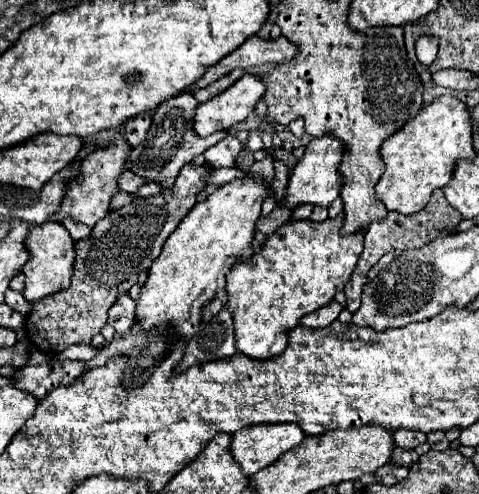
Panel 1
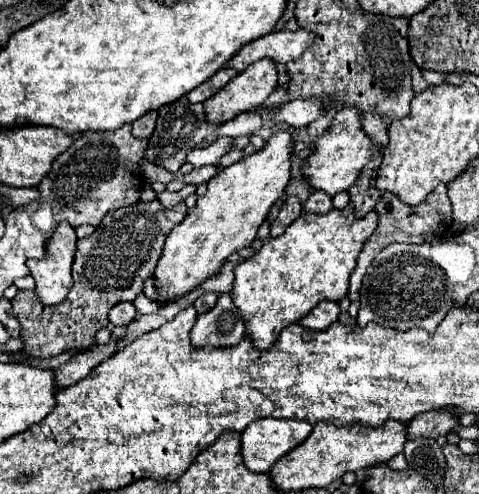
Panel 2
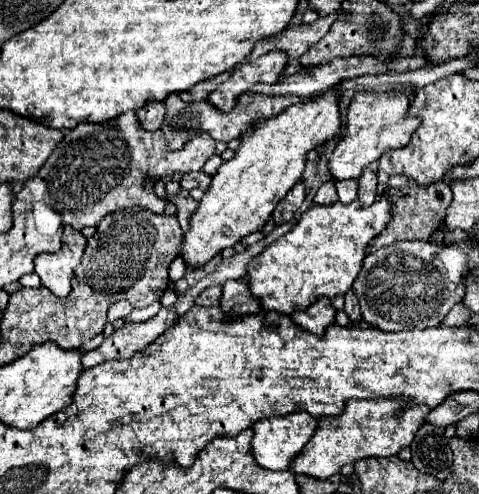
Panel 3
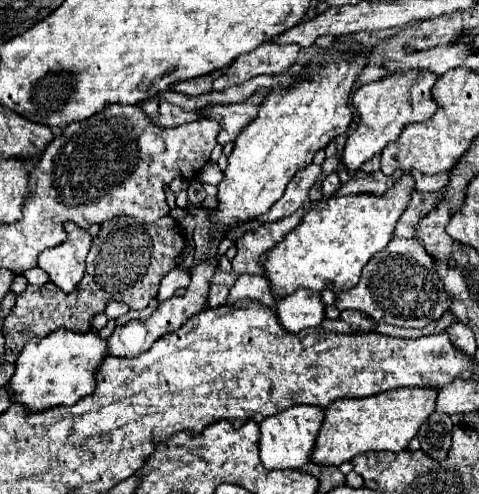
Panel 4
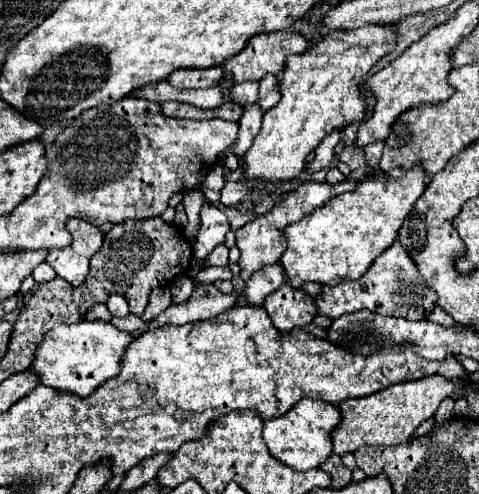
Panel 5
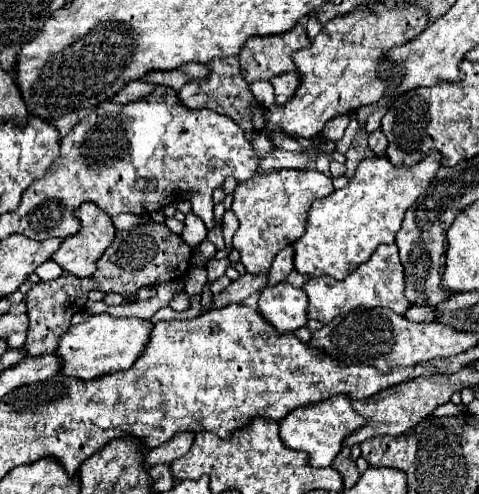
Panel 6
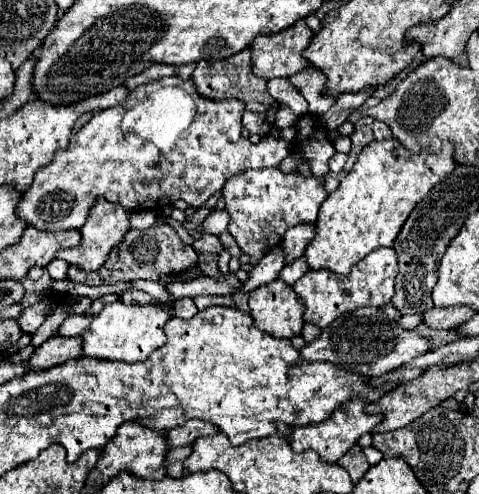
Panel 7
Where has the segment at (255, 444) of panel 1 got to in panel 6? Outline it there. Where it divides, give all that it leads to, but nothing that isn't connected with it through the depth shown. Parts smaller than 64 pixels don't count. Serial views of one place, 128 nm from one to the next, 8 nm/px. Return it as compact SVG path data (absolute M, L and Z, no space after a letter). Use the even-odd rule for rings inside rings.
M332 396L328 400L322 400L320 404L292 410L278 424L280 424L280 438L288 448L304 450L308 454L310 466L326 468L326 466L332 464L336 454L340 452L342 442L348 436L348 432L354 432L354 430L362 428L364 418L358 412L352 410L348 396Z

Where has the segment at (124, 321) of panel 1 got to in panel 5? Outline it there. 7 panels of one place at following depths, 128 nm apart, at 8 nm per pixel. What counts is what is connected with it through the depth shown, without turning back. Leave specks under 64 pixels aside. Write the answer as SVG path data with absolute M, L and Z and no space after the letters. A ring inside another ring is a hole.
M112 294L112 296L108 298L106 306L108 306L108 310L110 310L112 316L128 316L128 314L130 314L128 302L126 302L120 294Z

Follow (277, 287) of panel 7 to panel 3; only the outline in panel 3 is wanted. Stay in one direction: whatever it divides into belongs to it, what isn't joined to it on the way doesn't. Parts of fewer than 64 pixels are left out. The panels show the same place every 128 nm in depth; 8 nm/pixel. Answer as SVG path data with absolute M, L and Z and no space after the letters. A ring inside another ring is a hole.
M320 298L318 302L314 302L310 308L302 310L302 312L294 312L292 314L292 320L306 328L308 332L314 332L314 334L324 334L324 328L330 326L336 318L336 308L332 306L330 298Z

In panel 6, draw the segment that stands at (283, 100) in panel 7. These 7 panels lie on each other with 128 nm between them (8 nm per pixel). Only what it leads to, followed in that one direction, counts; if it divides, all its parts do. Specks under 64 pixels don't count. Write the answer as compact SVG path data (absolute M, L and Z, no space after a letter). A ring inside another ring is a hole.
M252 82L250 88L252 88L252 94L256 96L256 100L260 100L260 104L264 104L264 108L274 104L274 92L272 92L270 82Z

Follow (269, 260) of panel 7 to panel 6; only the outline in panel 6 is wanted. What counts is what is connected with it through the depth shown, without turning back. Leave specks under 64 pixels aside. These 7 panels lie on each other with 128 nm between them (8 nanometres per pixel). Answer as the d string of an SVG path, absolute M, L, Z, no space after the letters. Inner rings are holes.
M244 274L236 282L232 282L224 292L212 294L210 310L224 308L224 306L230 306L230 304L240 304L242 300L246 300L254 292L260 292L262 288L266 288L266 274L258 274L258 276Z

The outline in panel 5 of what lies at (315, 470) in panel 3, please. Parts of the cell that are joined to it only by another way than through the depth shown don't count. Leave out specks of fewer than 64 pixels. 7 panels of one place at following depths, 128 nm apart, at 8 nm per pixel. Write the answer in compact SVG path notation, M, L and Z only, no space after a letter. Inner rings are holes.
M428 376L416 382L400 382L388 386L376 394L370 394L368 398L354 398L354 400L340 402L338 410L342 414L342 420L332 430L334 454L344 456L348 452L360 450L362 446L396 446L408 442L414 430L424 420L432 418L438 404L460 386L462 382L454 384L444 376Z

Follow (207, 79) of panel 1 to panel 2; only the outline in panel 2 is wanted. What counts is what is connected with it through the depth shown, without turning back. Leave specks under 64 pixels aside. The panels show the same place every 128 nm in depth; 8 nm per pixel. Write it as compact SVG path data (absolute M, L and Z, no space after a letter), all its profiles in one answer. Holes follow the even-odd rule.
M306 30L296 32L270 32L266 36L260 36L252 42L248 42L224 68L234 68L238 72L246 70L252 62L258 62L262 58L274 60L274 62L290 62L302 56L302 52L312 44L314 34L308 34Z

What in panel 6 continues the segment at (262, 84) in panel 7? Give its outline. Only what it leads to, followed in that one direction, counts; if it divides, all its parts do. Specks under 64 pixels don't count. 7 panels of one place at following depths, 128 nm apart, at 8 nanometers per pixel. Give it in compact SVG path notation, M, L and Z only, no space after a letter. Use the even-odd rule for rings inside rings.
M220 58L212 60L210 76L206 80L188 82L182 90L178 90L180 102L186 108L208 108L232 118L244 132L262 132L264 128L264 108L254 100L252 92L248 90L248 82L240 74L238 58Z

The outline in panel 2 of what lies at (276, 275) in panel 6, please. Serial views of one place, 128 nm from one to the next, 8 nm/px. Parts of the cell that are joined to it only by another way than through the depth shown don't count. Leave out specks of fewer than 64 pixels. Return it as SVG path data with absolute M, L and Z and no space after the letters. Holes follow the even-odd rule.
M222 294L210 312L196 318L190 342L194 348L228 348L236 346L244 336L244 320L238 314L238 308L232 304L230 294Z

